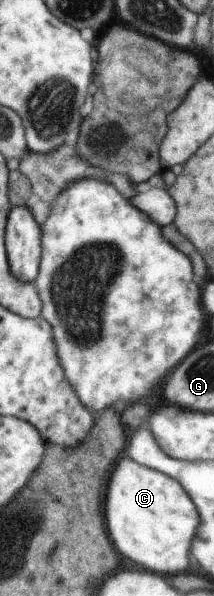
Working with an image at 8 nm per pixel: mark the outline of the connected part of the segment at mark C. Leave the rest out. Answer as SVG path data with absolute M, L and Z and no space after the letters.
M124 456L111 473L105 510L111 542L124 560L131 560L141 569L164 577L171 572L185 572L187 558L191 560L188 546L198 516L186 491L175 479Z

